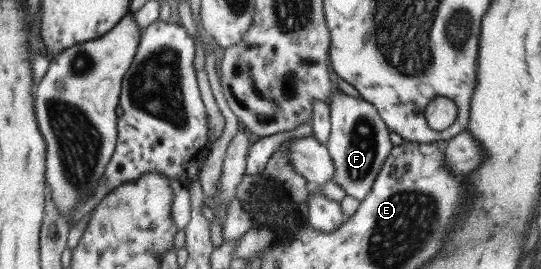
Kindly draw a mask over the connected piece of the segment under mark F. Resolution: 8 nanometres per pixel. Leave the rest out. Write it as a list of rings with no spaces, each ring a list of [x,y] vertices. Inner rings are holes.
[[[345,93],[329,97],[330,131],[325,141],[333,165],[332,183],[336,183],[346,196],[362,200],[371,190],[392,143],[388,138],[389,129],[378,115],[376,108],[363,99],[350,97]]]

